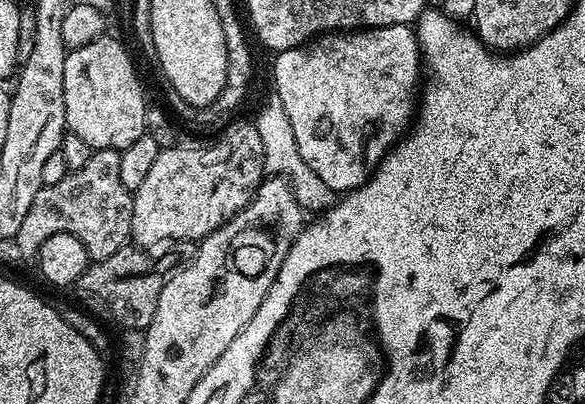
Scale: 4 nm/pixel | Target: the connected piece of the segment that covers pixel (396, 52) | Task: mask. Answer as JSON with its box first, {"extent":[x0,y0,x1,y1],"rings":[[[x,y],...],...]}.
{"extent":[272,24,422,194],"rings":[[[395,24],[381,28],[365,28],[363,30],[341,30],[331,34],[313,38],[307,44],[300,44],[296,48],[287,48],[284,52],[275,53],[276,65],[272,68],[272,76],[276,79],[274,95],[282,98],[282,106],[286,106],[286,114],[290,117],[290,127],[294,130],[294,138],[298,142],[298,154],[302,154],[302,162],[330,186],[338,194],[347,194],[360,188],[368,181],[369,176],[384,161],[384,155],[395,146],[409,131],[418,111],[418,93],[422,88],[422,57],[420,43],[416,41],[416,29],[411,24]]]}

